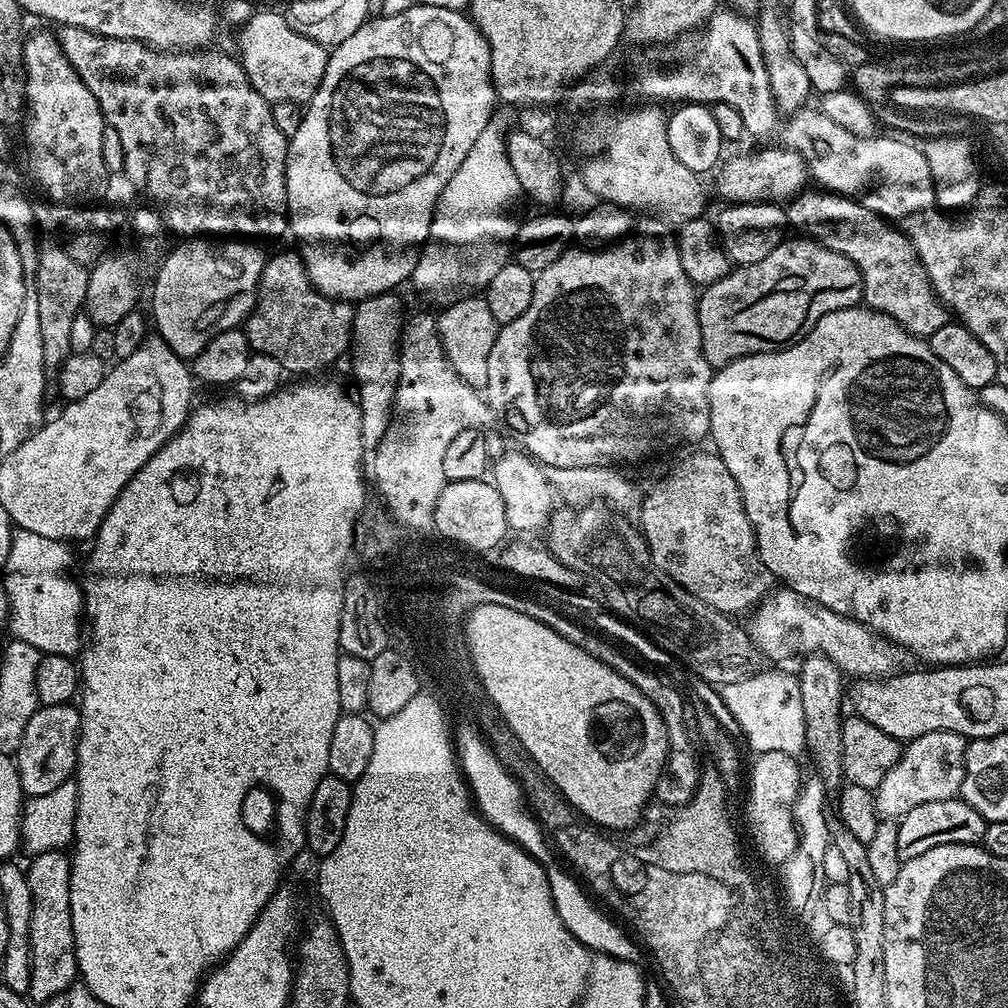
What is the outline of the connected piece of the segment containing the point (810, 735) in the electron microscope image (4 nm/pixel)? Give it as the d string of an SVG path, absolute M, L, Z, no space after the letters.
M812 653L801 661L800 672L796 677L800 686L802 710L805 722L805 742L809 753L820 762L818 772L827 789L837 789L842 782L842 732L844 721L842 714L842 679L843 673L836 663L826 655Z

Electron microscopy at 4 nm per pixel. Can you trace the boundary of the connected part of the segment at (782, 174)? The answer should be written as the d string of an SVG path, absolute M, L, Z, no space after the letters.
M783 146L776 148L760 148L757 152L744 152L741 156L732 156L723 161L715 169L716 192L728 204L763 204L765 202L784 202L789 198L805 191L809 183L808 167L804 165L804 159L794 150Z

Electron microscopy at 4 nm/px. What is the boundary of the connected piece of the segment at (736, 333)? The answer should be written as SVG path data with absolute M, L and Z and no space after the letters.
M785 238L762 262L733 267L721 280L699 293L696 309L702 334L702 350L713 369L725 368L743 356L776 352L797 344L827 312L855 308L864 299L862 274L850 258L822 246L811 238Z

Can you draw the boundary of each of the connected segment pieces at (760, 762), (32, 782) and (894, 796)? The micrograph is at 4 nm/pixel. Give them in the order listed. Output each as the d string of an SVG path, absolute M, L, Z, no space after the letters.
M759 753L752 764L752 773L748 776L748 824L752 827L751 843L756 843L755 851L765 865L782 866L795 854L797 832L795 820L792 817L792 807L797 793L801 790L802 775L796 765L797 757L790 753Z
M72 704L41 706L26 726L22 746L18 746L16 769L25 797L50 794L62 782L73 779L76 771L76 751L80 745L80 710Z
M953 732L922 734L903 745L898 762L884 775L874 790L876 810L884 818L899 818L910 814L922 802L951 800L959 793L964 777L964 752L968 740Z

